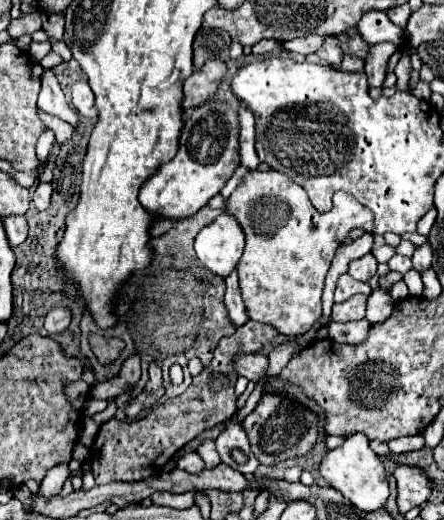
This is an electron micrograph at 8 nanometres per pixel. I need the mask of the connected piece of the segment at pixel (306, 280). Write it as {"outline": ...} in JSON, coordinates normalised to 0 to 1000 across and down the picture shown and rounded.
{"outline":[[[561,327],[543,342],[543,354],[529,362],[529,369],[511,381],[507,408],[534,419],[534,431],[543,435],[556,462],[547,496],[538,500],[534,512],[556,608],[561,615],[615,627],[624,638],[642,646],[678,646],[696,638],[700,627],[723,612],[723,558],[732,527],[745,512],[755,481],[782,458],[782,446],[791,438],[813,438],[827,450],[840,450],[840,408],[802,387],[795,377],[759,367],[752,371],[748,402],[732,410],[714,408],[696,388],[687,365],[669,358],[655,342],[642,342],[642,335],[619,327],[606,331]]]}

